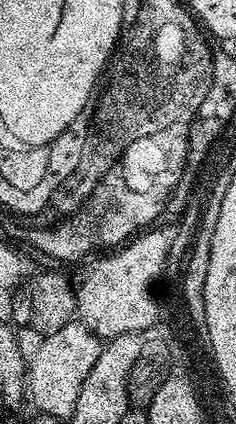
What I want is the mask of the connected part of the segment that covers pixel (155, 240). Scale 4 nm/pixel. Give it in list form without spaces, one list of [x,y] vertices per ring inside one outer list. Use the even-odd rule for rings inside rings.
[[[145,231],[110,252],[109,256],[113,261],[105,255],[105,265],[101,265],[97,273],[84,274],[85,282],[76,290],[76,316],[93,333],[123,334],[125,329],[134,333],[137,326],[148,325],[153,319],[153,300],[149,297],[148,283],[153,281],[161,268],[161,260],[165,256],[165,240],[160,234]]]

